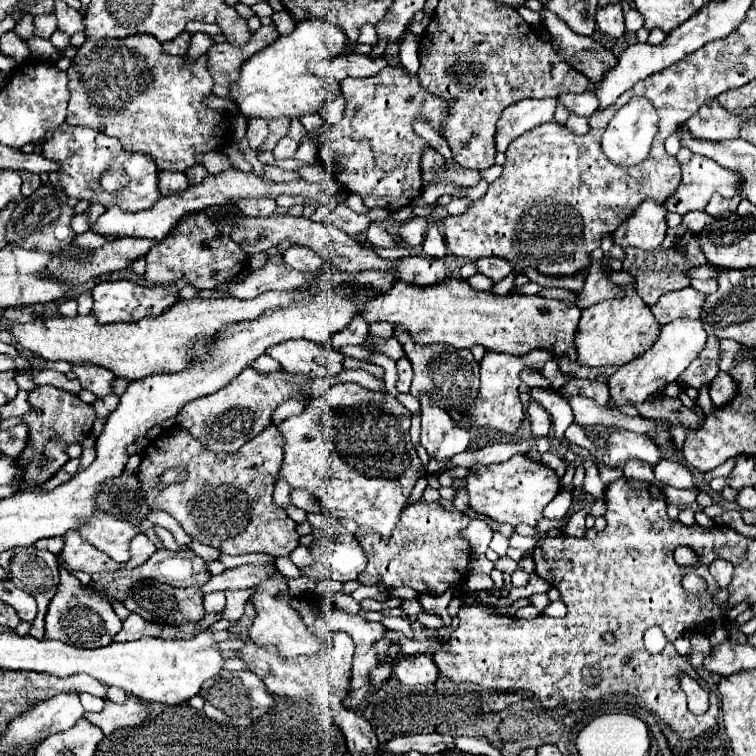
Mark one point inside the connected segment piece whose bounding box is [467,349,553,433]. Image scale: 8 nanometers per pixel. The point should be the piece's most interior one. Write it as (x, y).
(499, 406)

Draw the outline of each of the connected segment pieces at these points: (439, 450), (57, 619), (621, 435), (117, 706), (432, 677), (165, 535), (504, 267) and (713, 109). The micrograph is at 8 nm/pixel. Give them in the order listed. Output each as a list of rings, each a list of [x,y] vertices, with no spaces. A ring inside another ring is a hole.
[[[421,395],[421,445],[427,449],[429,457],[437,463],[445,463],[457,453],[467,451],[469,431],[459,429],[451,415],[437,407],[433,399]]]
[[[59,565],[59,587],[55,597],[49,603],[49,611],[45,615],[45,633],[47,639],[57,639],[69,645],[85,647],[85,649],[97,649],[113,643],[113,637],[121,631],[121,619],[115,615],[107,599],[99,599],[99,595],[93,595],[89,589],[85,589],[79,579],[75,579],[65,567]]]
[[[611,429],[609,453],[605,455],[605,465],[611,469],[625,469],[627,461],[639,459],[655,467],[665,457],[665,451],[647,435],[635,435],[623,429]]]
[[[127,695],[125,703],[113,703],[113,701],[105,701],[103,711],[99,713],[85,713],[85,717],[103,729],[105,735],[109,735],[111,731],[119,729],[119,727],[133,727],[139,725],[147,719],[149,707],[137,699],[135,695]]]
[[[411,655],[397,661],[395,675],[403,685],[431,685],[437,681],[439,671],[429,655]]]
[[[154,525],[156,528],[156,533],[159,537],[161,537],[161,541],[167,550],[172,550],[172,551],[178,551],[181,550],[182,548],[176,543],[173,535],[166,530],[165,528]]]
[[[481,257],[475,263],[477,263],[479,273],[493,281],[501,281],[503,277],[507,277],[511,273],[511,267],[509,267],[507,259],[503,259],[503,257]]]
[[[709,99],[709,103],[705,103],[705,107],[701,107],[701,111],[693,115],[689,123],[685,123],[685,127],[693,137],[713,141],[713,143],[725,139],[737,139],[743,125],[745,119],[719,107],[717,99]]]

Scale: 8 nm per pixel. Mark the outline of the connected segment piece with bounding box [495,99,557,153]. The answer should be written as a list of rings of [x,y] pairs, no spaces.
[[[525,99],[521,103],[507,107],[497,121],[497,133],[495,133],[497,151],[503,153],[507,145],[513,139],[517,139],[517,135],[523,135],[527,129],[553,121],[555,107],[557,99],[537,99],[537,101]]]

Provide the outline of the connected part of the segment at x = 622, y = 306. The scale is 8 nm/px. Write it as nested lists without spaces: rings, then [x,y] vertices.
[[[623,283],[619,287],[623,287],[625,297],[609,299],[583,309],[575,345],[577,361],[587,367],[625,365],[643,351],[647,351],[659,335],[659,323],[655,321],[651,307],[637,295],[635,283]]]

